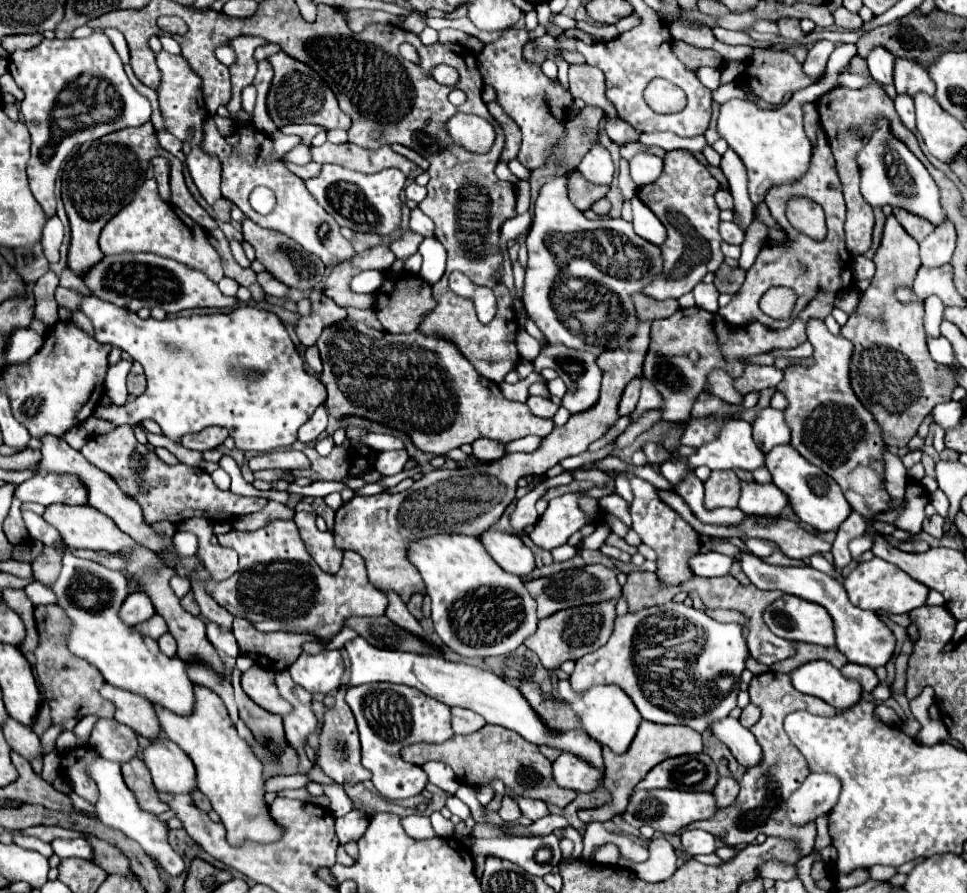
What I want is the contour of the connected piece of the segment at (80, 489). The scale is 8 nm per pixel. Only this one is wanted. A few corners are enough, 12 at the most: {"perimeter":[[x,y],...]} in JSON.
{"perimeter":[[36,474],[16,486],[20,502],[86,504],[72,474]]}

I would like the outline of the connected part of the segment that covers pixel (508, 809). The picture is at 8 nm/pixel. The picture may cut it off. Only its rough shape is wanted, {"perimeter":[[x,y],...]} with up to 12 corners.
{"perimeter":[[504,798],[502,820],[516,822],[522,814],[516,798]]}

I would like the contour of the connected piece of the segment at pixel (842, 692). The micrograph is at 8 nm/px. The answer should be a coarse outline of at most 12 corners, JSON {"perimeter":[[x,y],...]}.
{"perimeter":[[826,660],[796,668],[798,692],[836,710],[862,698],[862,686]]}

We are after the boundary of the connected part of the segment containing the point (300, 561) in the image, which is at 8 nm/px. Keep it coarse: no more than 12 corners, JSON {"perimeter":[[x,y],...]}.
{"perimeter":[[294,520],[217,536],[240,570],[178,574],[256,630],[334,638],[388,600],[364,558],[336,574],[308,554]]}

